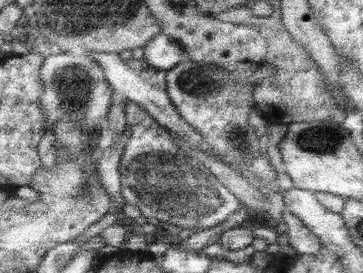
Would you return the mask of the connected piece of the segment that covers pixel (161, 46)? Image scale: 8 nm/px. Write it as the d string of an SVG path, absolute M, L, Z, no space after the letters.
M158 33L144 46L143 59L150 66L167 71L184 59L184 49L164 33Z

